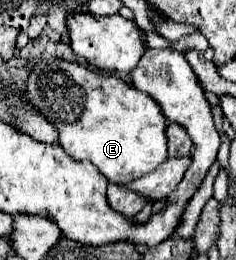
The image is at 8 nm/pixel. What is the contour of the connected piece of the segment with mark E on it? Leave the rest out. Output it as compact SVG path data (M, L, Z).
M38 57L34 65L30 65L28 81L22 87L22 97L28 105L32 105L44 119L48 119L60 133L58 141L64 151L74 161L90 161L108 181L116 185L128 185L138 177L154 171L166 157L166 125L168 121L162 117L160 107L152 101L150 95L126 85L116 75L100 75L78 63L70 63L64 59L42 59Z

